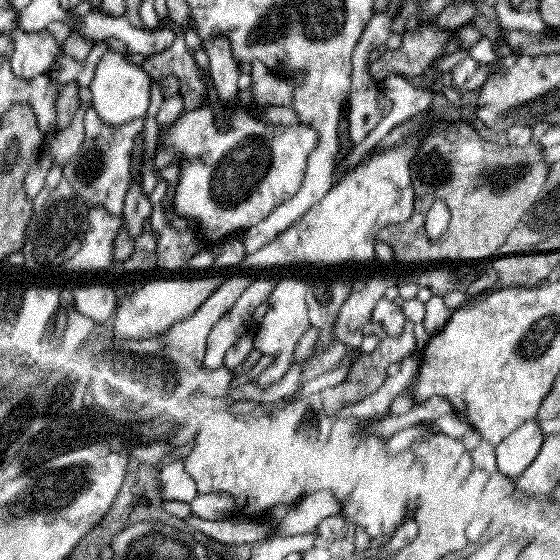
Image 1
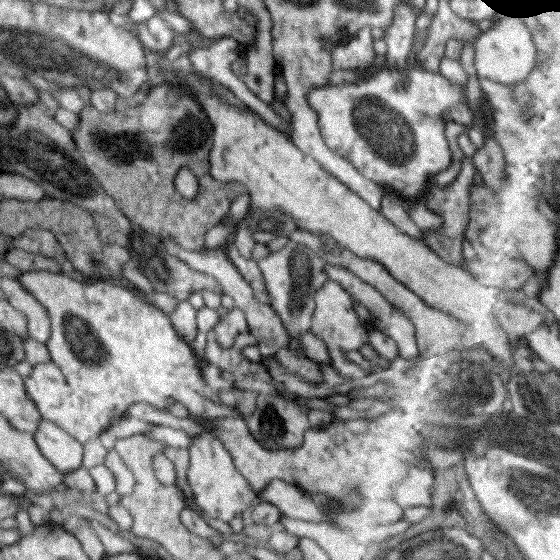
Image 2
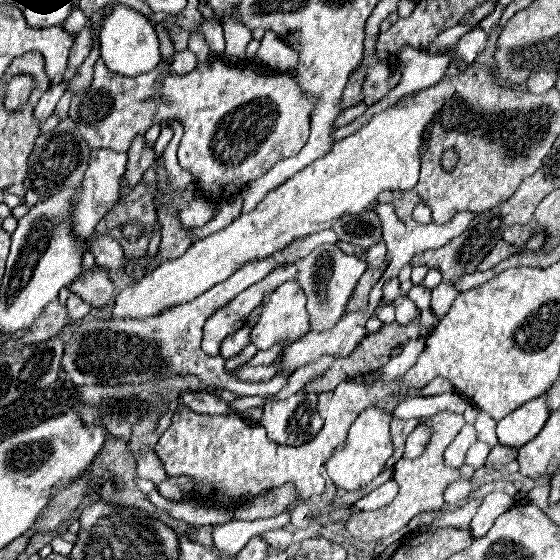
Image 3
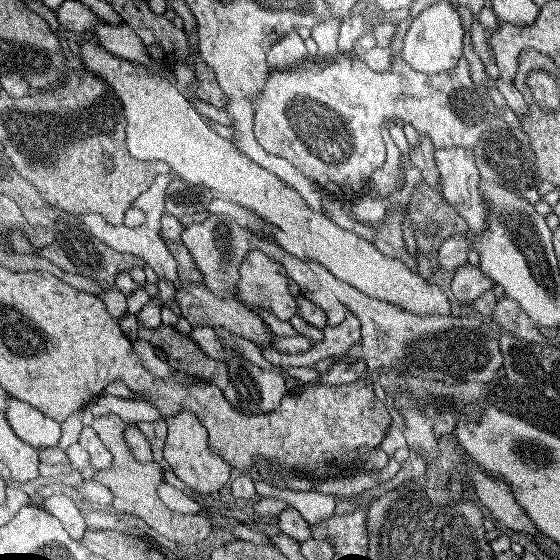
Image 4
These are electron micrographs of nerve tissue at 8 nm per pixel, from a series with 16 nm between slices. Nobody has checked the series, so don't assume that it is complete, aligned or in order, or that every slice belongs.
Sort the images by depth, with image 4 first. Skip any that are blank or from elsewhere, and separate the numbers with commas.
4, 3, 2, 1

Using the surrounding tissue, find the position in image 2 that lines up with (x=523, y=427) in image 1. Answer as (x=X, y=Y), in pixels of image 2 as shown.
(x=55, y=427)

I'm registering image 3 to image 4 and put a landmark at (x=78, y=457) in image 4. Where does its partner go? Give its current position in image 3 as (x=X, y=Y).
(x=478, y=455)

